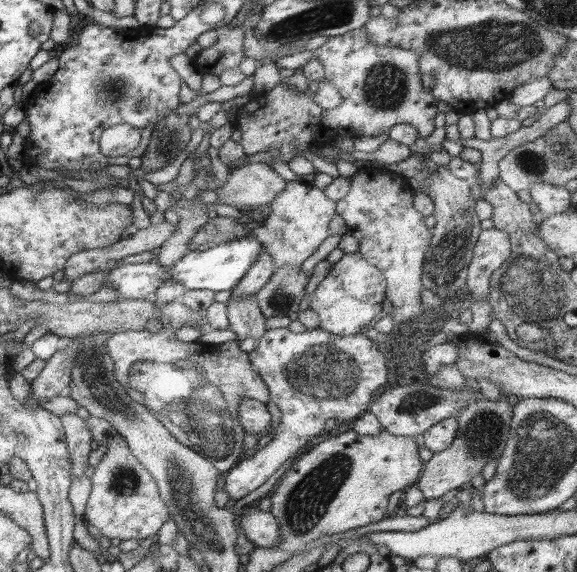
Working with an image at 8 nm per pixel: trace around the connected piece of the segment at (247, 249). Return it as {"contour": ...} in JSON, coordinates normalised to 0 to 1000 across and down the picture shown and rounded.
{"contour":[[[438,413],[414,416],[404,423],[386,423],[369,434],[359,434],[355,441],[321,444],[310,455],[310,462],[300,465],[300,472],[293,476],[293,486],[310,490],[321,500],[321,507],[366,507],[366,510],[404,507],[428,483],[435,465],[442,465],[442,458],[456,451],[456,441],[463,441],[463,434],[456,430],[456,423],[449,423],[449,416],[438,416]]]}

